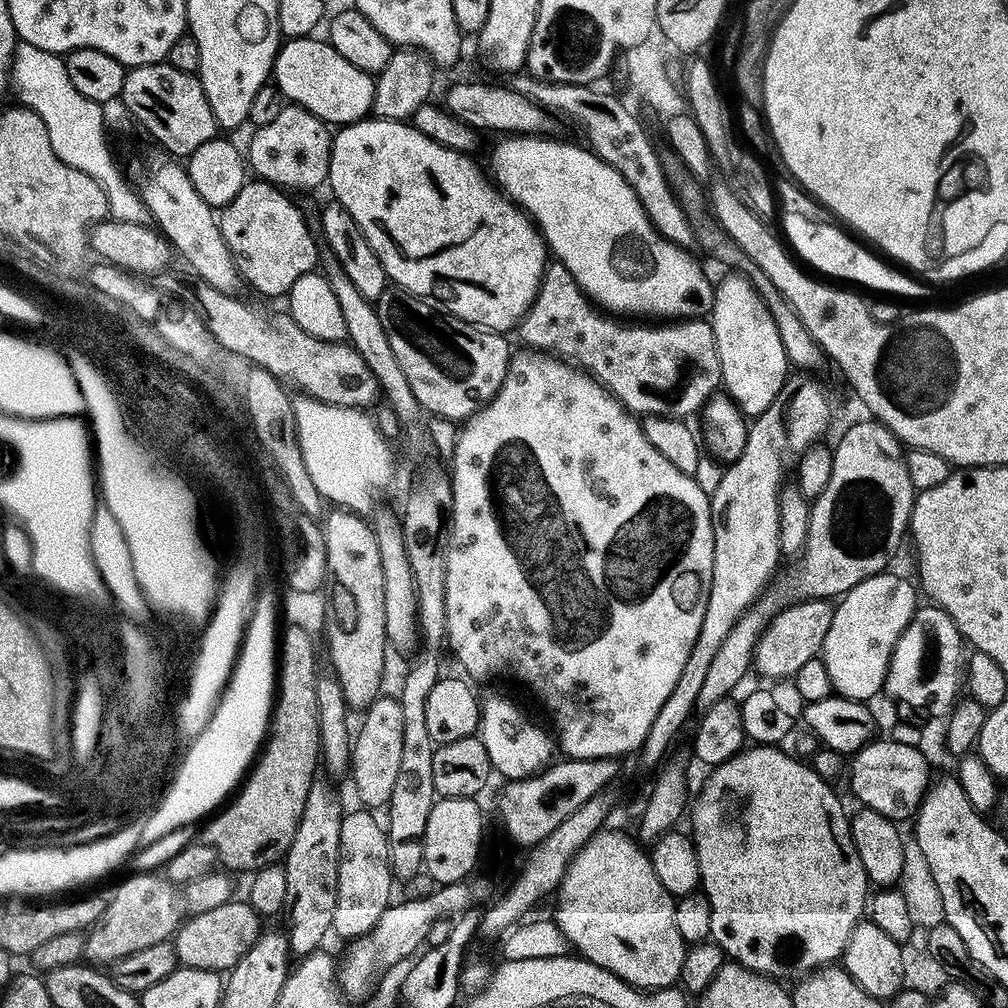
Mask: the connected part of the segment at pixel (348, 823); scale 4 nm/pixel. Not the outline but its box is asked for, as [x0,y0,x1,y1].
[332,810,394,938]

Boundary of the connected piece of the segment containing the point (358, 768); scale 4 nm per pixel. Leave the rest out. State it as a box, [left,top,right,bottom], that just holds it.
[350,695,402,809]

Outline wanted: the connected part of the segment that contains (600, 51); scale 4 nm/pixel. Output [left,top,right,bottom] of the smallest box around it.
[525,8,619,86]

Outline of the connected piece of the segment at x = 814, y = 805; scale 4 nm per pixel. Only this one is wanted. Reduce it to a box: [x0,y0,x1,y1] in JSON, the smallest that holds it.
[690,746,870,982]

